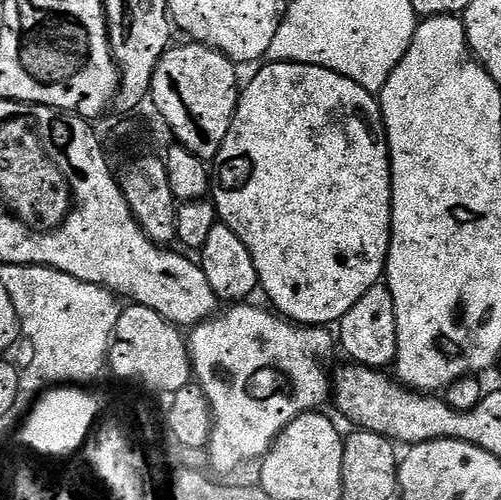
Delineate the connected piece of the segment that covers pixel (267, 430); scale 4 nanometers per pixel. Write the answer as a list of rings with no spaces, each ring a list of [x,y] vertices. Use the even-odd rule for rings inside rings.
[[[239,302],[228,312],[220,311],[202,324],[190,329],[187,350],[191,354],[194,383],[205,394],[211,407],[211,439],[205,455],[211,459],[212,473],[227,478],[250,460],[267,455],[280,432],[284,432],[298,416],[322,409],[333,392],[329,372],[323,369],[319,356],[327,356],[333,348],[333,336],[323,326],[300,326],[266,307],[254,308],[254,303]]]

